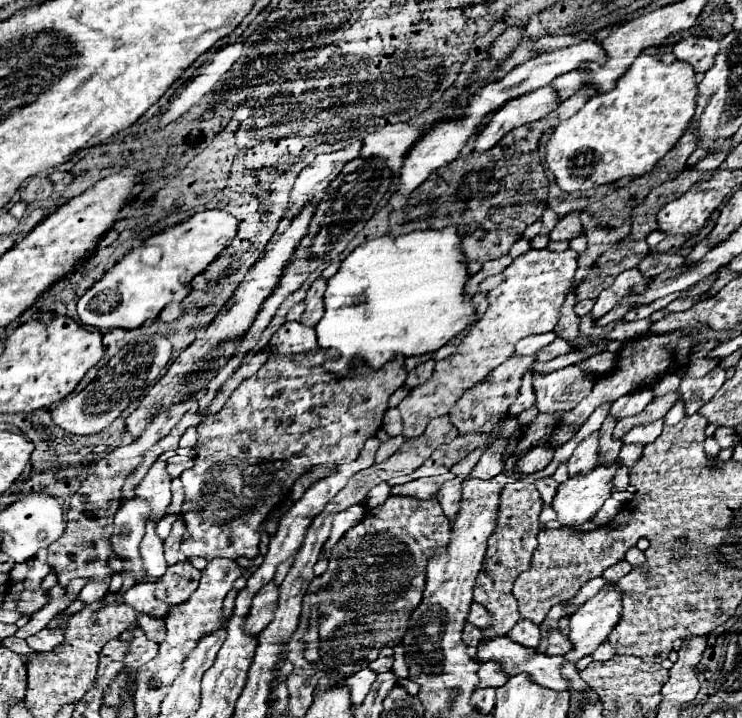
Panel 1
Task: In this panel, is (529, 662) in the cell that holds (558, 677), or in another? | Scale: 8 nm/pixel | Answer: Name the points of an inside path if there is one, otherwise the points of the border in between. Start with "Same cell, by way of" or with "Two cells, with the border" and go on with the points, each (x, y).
Same cell, by way of (549, 668)

